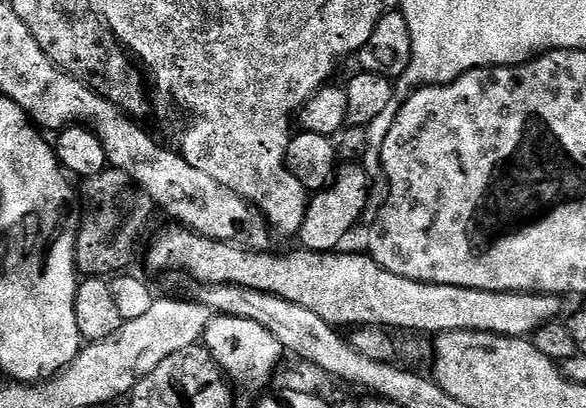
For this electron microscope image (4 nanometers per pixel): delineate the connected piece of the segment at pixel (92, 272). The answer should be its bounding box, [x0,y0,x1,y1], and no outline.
[73,168,155,277]

